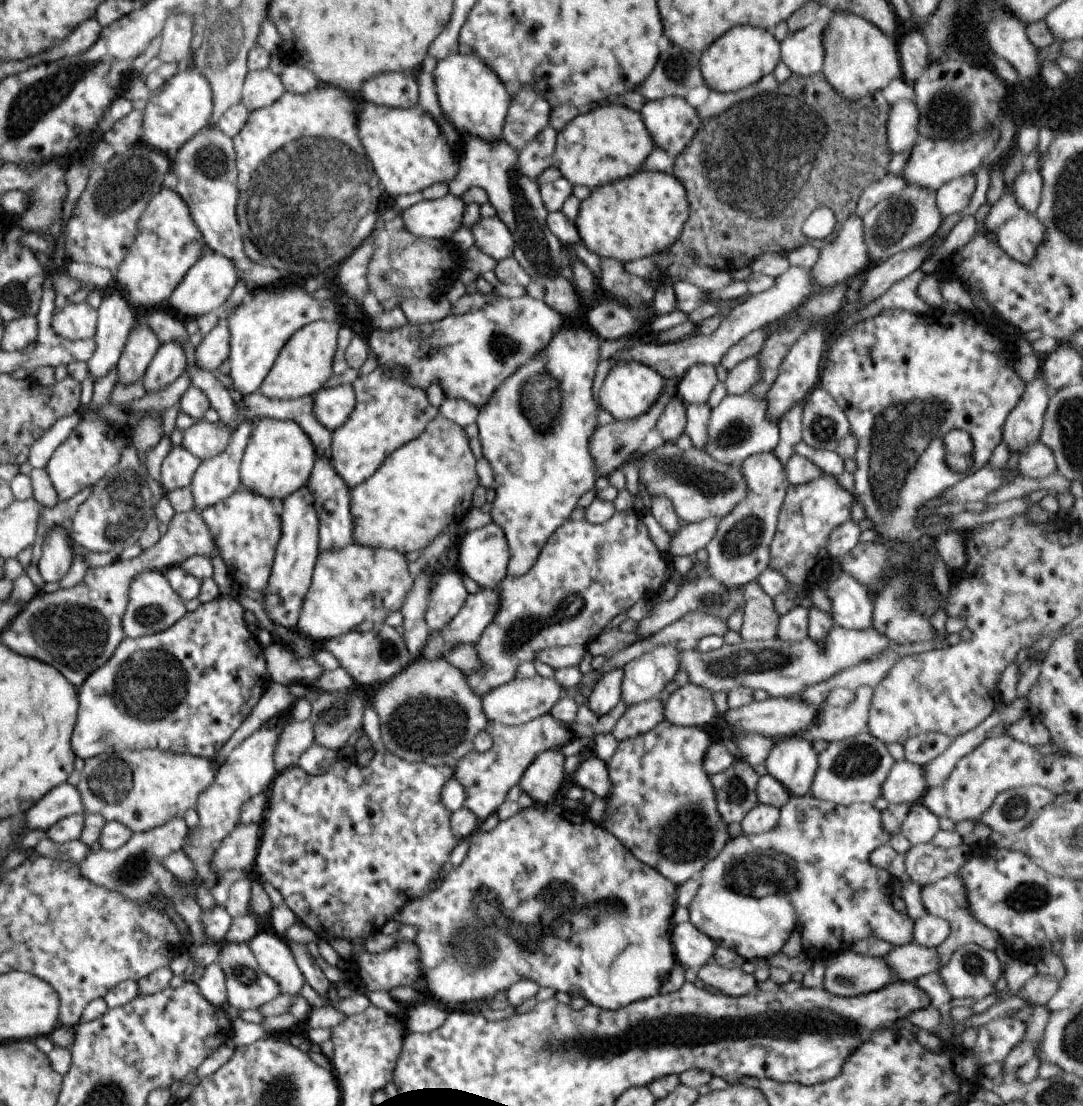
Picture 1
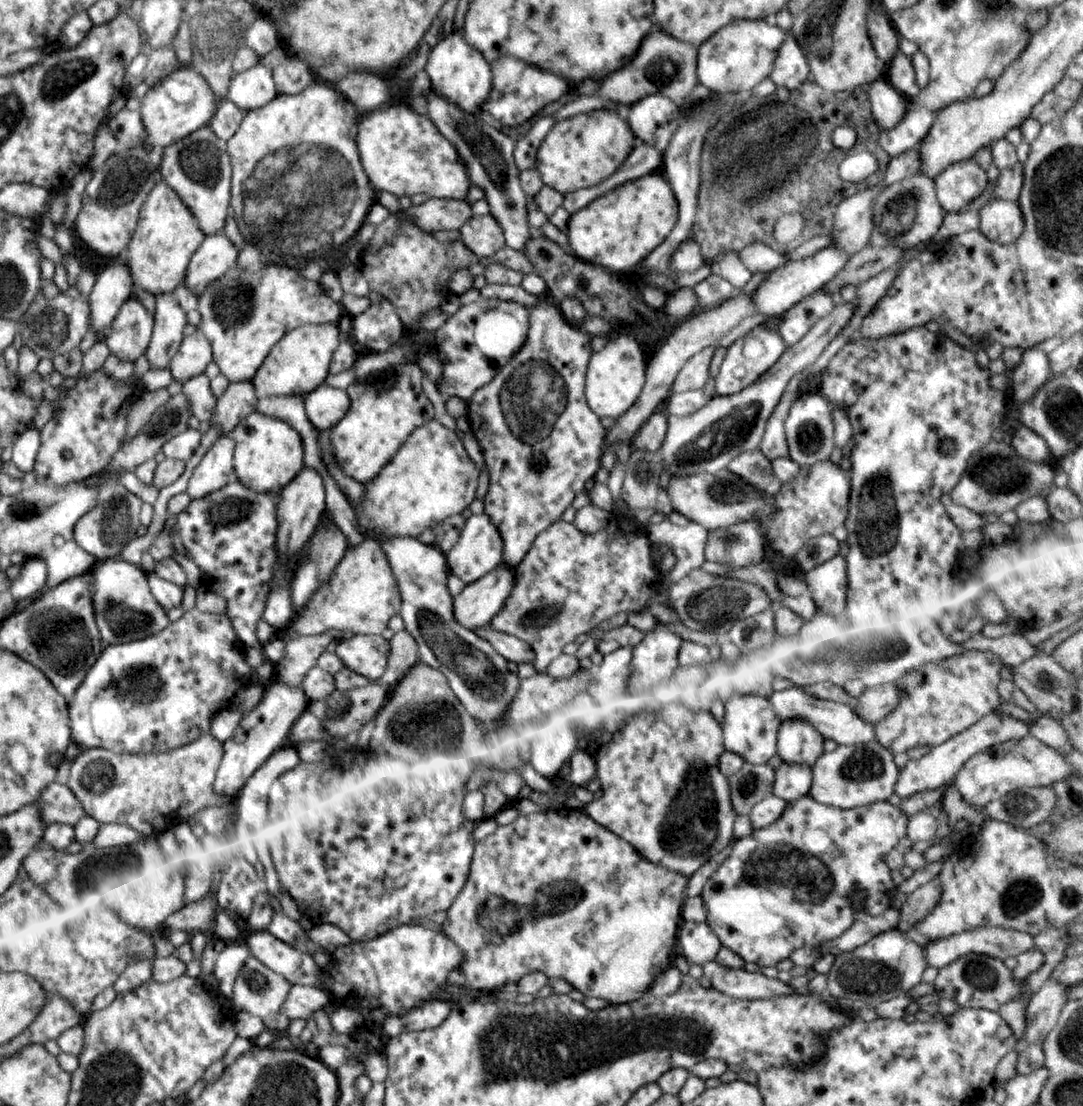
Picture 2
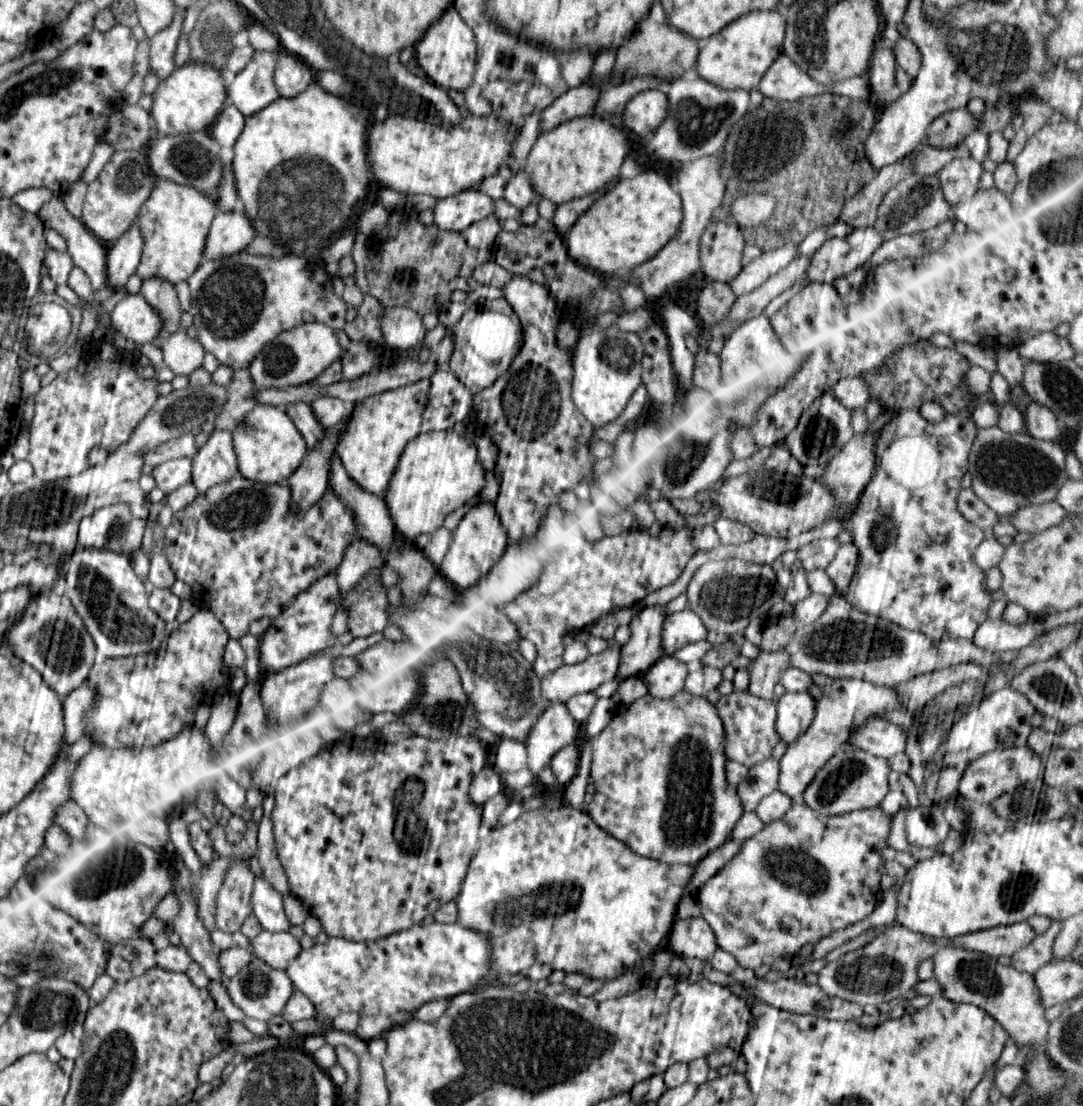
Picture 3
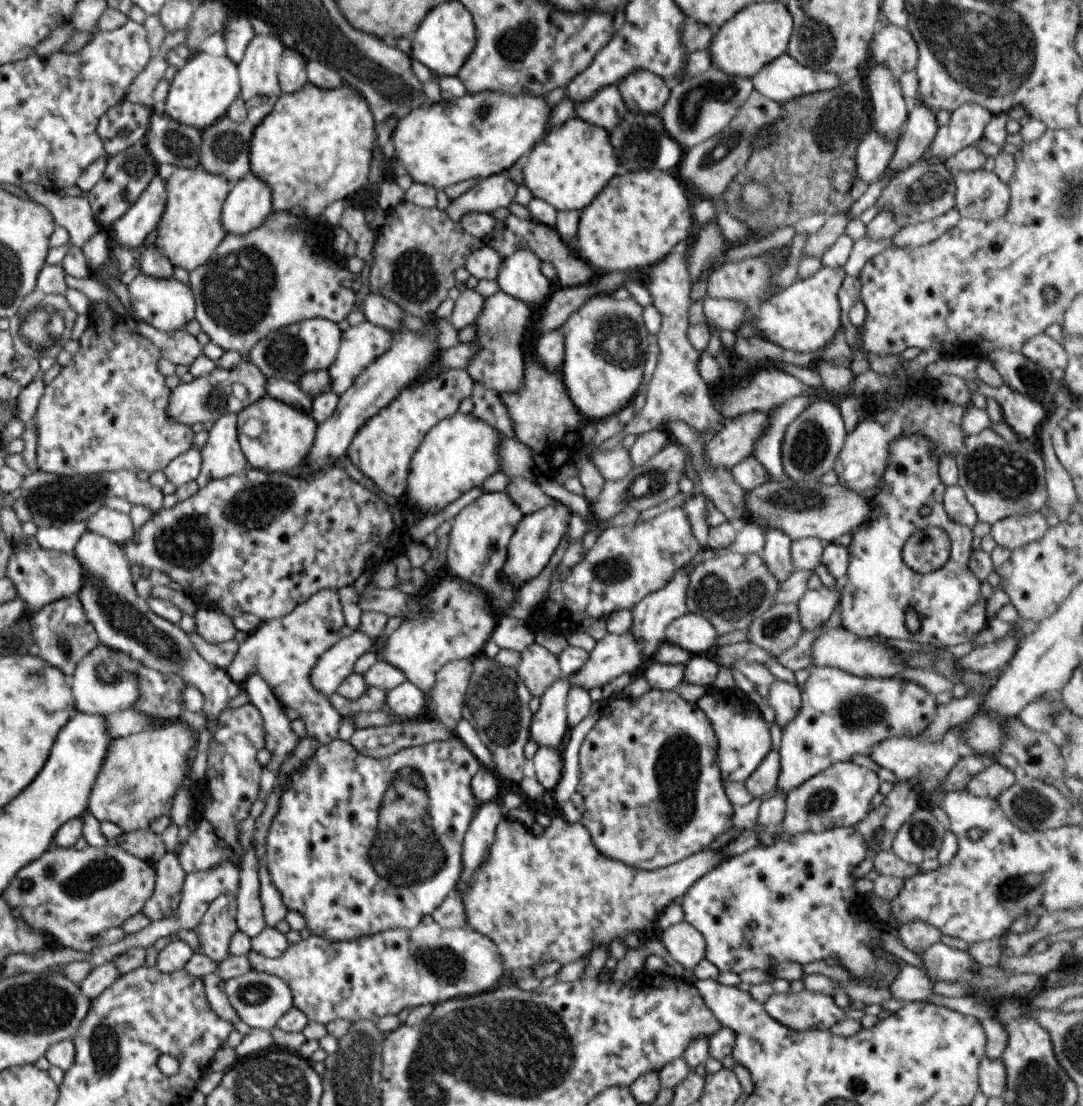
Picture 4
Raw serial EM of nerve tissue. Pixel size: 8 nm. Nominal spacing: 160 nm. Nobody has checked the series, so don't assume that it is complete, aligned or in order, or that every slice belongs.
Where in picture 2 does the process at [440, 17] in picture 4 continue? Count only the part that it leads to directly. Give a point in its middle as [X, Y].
[458, 72]

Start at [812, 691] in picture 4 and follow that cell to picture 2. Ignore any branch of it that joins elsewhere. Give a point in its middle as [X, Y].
[792, 782]

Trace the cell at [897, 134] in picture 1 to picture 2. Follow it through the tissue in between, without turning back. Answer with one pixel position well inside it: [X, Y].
[890, 107]

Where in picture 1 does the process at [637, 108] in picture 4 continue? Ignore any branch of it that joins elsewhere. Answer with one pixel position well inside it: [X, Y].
[672, 122]

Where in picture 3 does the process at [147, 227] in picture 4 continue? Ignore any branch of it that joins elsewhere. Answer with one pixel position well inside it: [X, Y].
[123, 256]

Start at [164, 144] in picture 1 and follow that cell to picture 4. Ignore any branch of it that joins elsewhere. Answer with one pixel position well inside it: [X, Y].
[203, 89]

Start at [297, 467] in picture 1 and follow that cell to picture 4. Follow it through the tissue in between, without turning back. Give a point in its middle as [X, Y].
[289, 432]

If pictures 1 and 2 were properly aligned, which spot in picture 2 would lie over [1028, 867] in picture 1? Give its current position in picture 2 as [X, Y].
[1035, 864]

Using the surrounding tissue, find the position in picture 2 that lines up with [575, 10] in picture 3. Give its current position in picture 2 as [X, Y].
[575, 8]

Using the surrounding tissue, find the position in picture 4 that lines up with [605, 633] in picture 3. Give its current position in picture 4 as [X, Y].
[598, 638]

